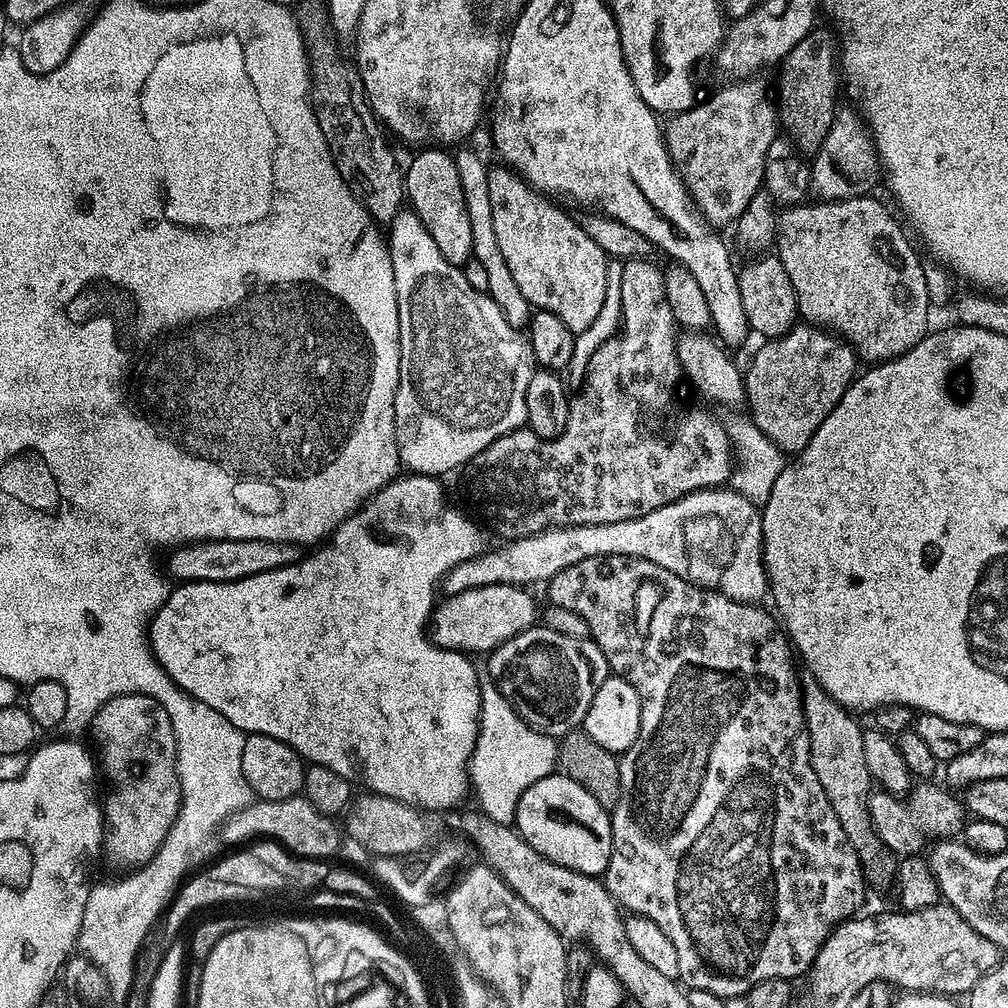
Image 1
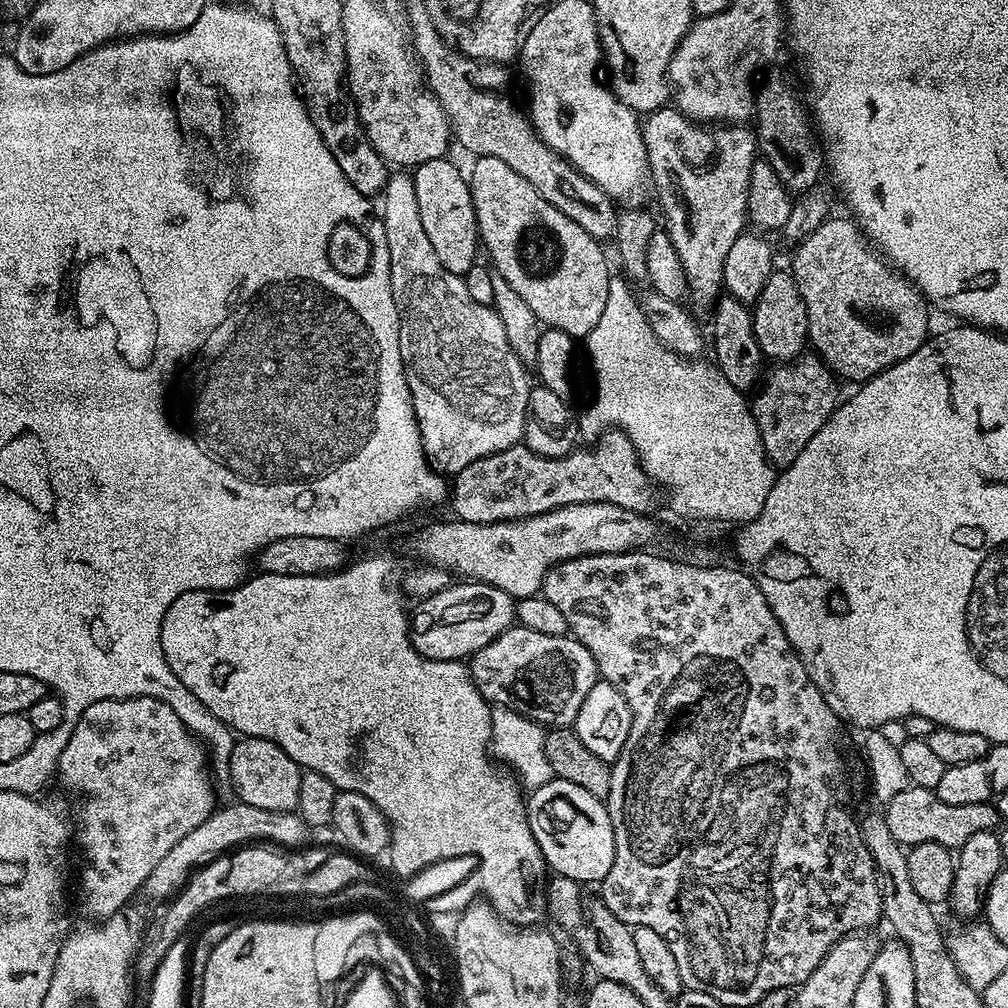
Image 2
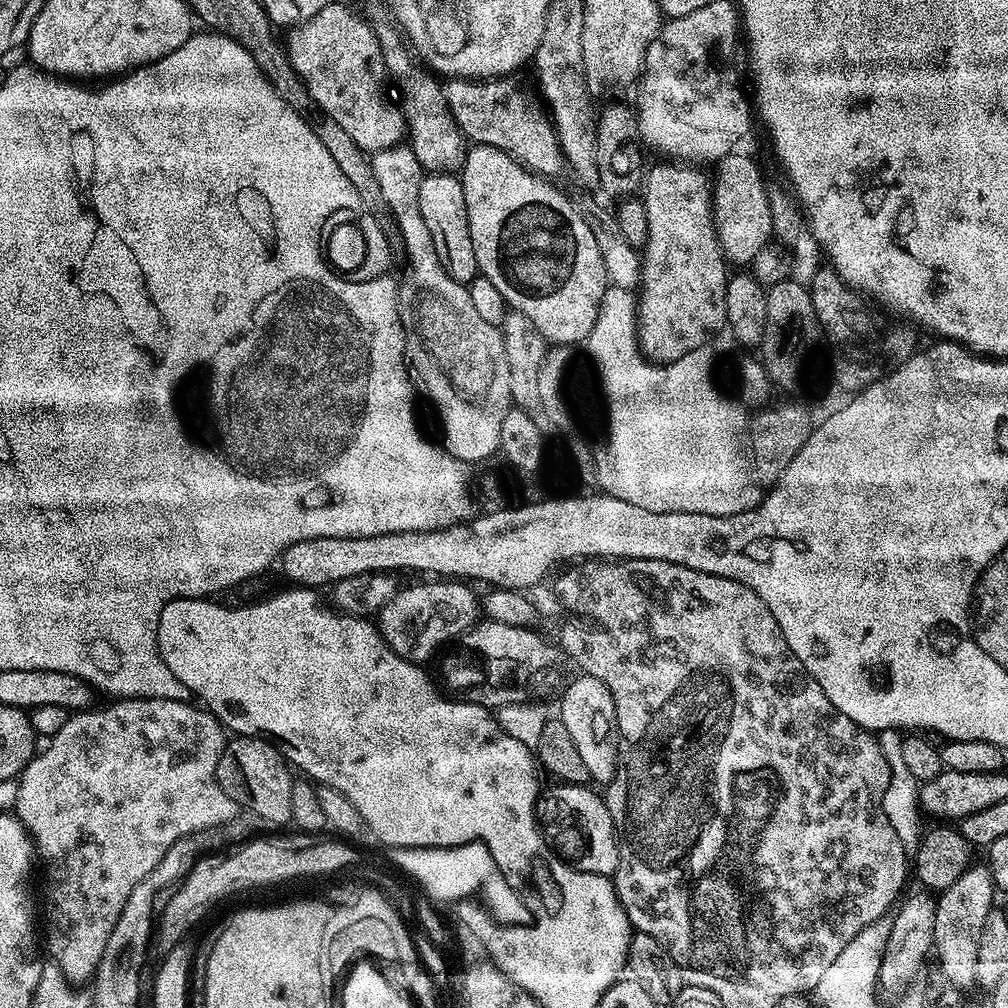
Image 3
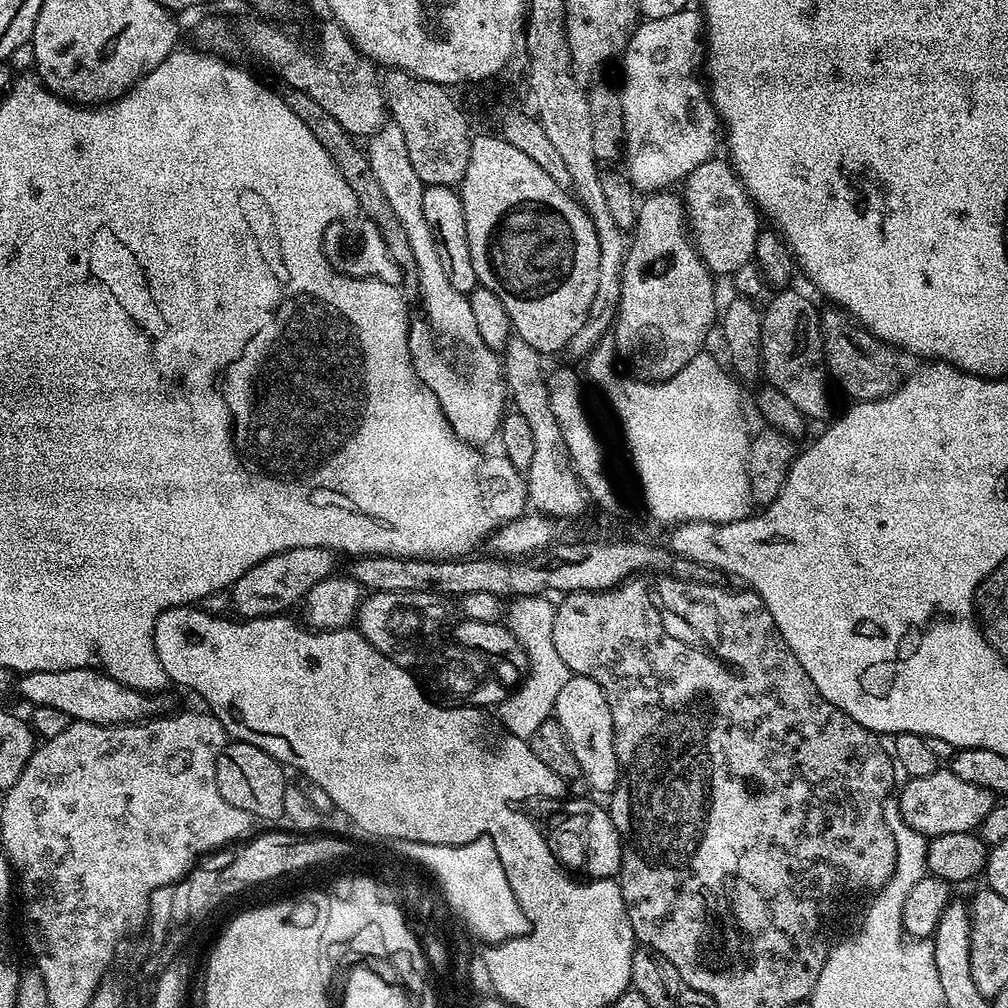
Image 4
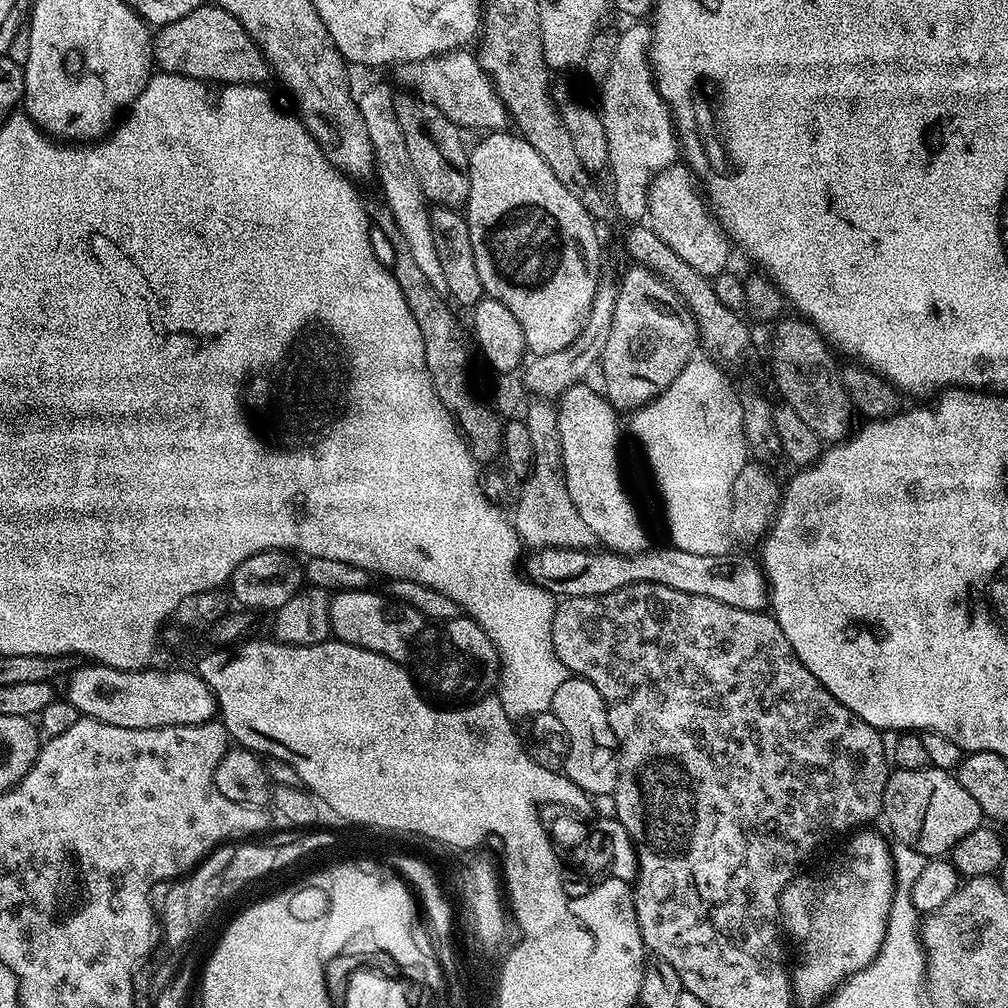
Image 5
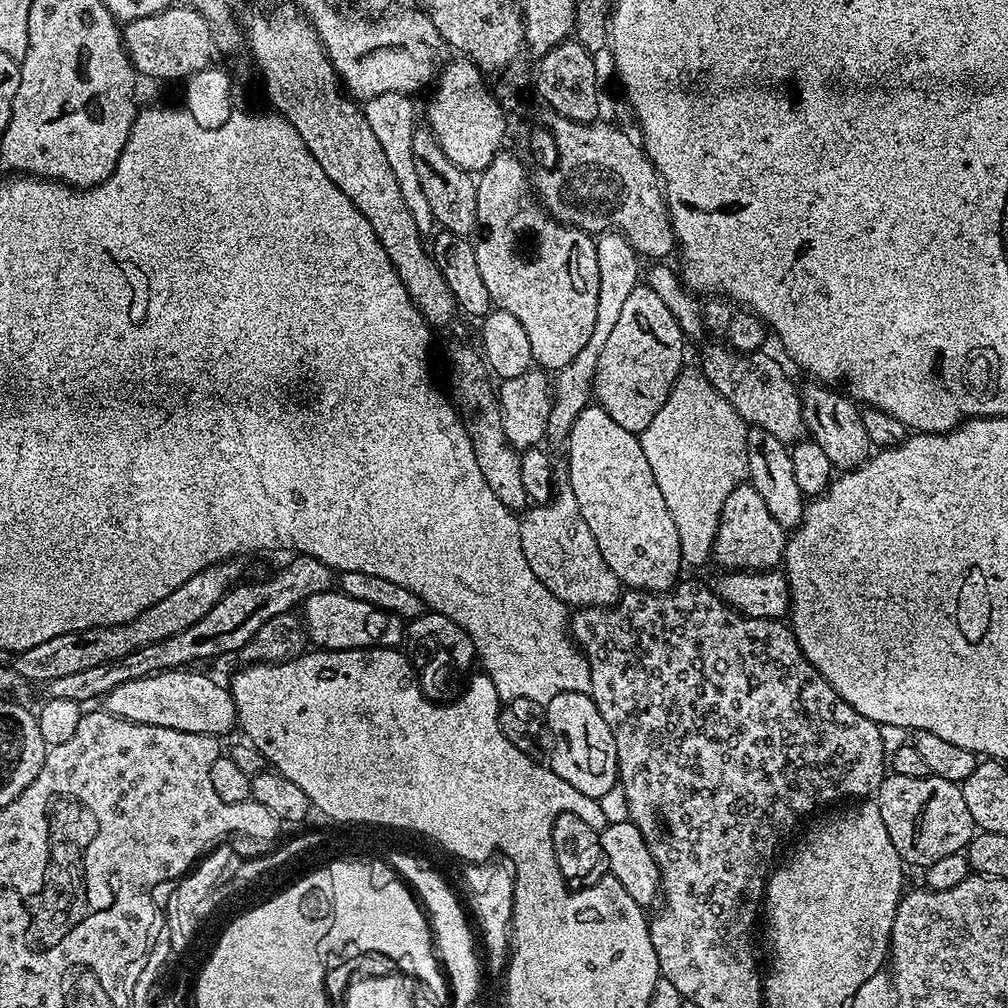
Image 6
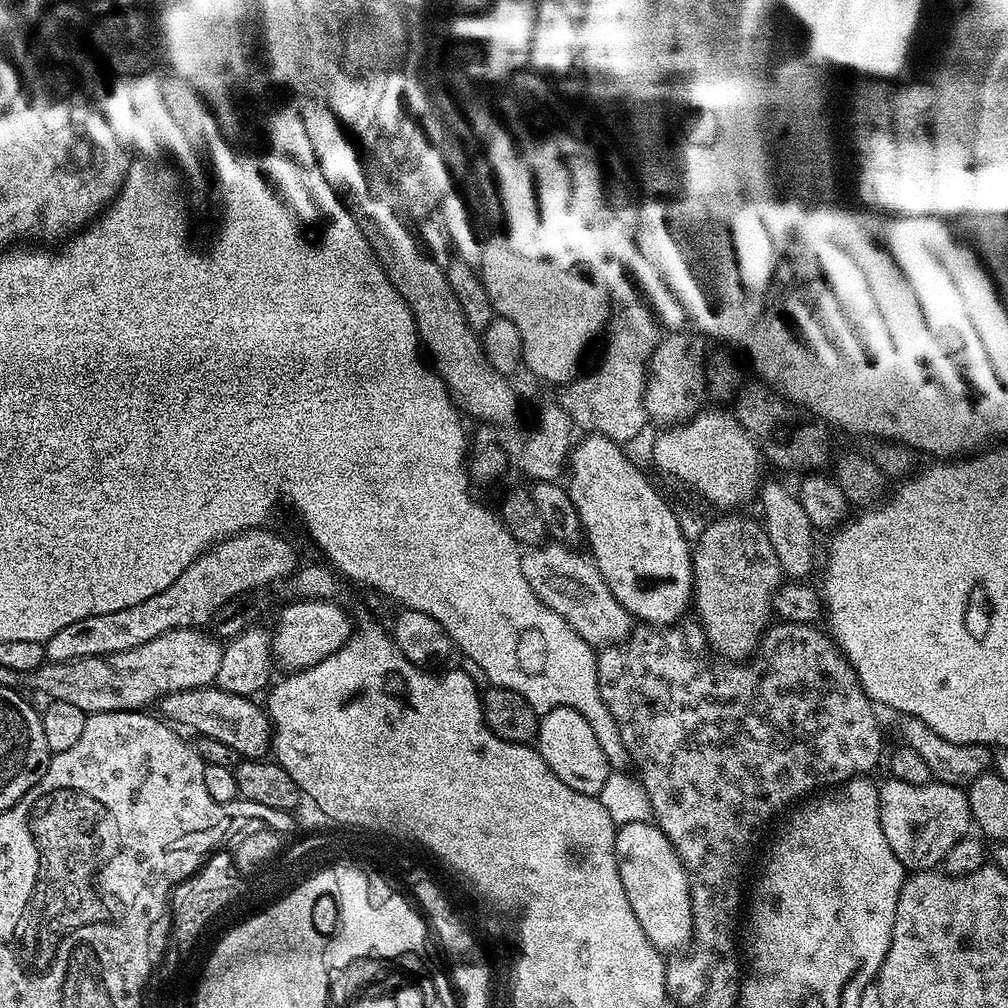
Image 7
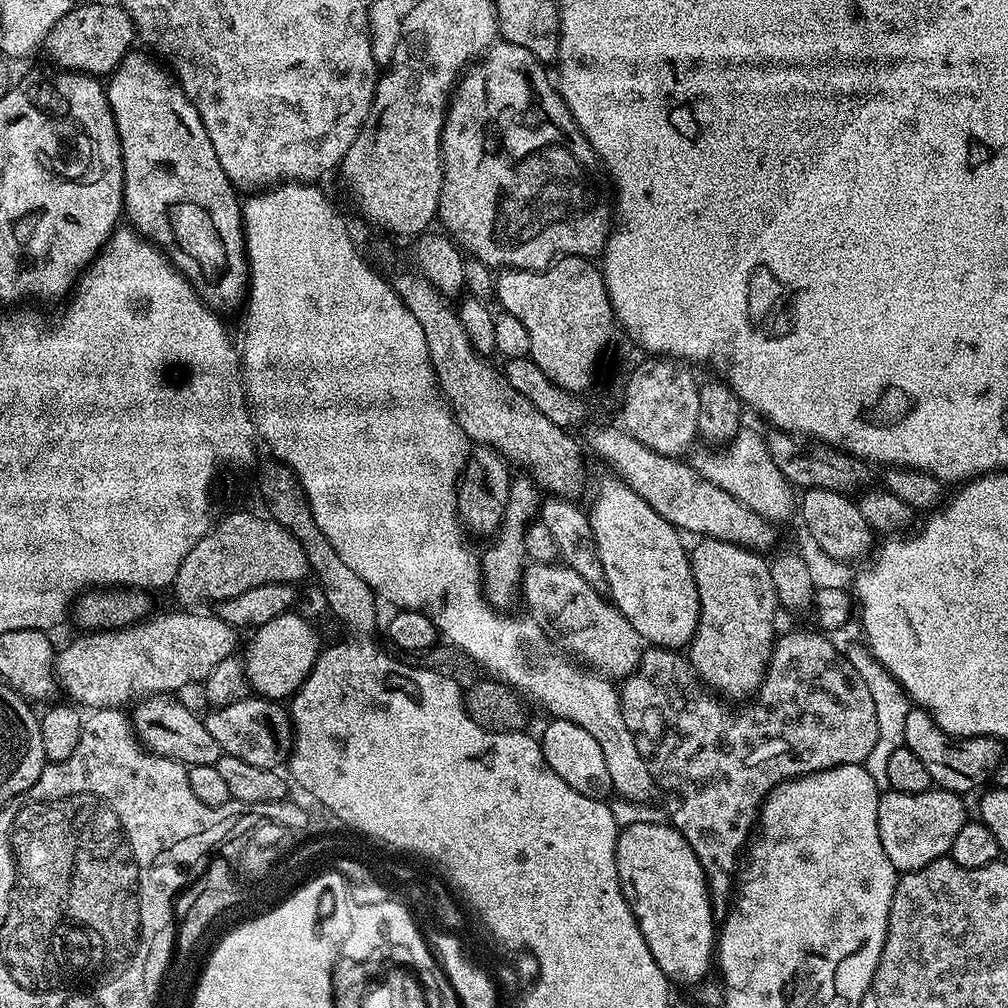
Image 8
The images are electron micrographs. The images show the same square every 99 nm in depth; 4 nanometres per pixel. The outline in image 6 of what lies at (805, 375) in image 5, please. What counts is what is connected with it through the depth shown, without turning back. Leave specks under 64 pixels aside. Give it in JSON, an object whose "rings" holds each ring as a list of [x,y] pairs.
{"rings":[[[808,382],[800,388],[800,401],[807,435],[822,446],[833,469],[847,470],[864,463],[870,452],[866,426],[862,426],[861,409],[843,391],[824,382]]]}

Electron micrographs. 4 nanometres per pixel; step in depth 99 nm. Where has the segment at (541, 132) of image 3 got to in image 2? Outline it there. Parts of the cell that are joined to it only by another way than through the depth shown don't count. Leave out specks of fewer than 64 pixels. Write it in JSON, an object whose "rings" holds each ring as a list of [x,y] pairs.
{"rings":[[[428,10],[410,12],[404,16],[409,29],[409,37],[416,56],[421,60],[425,72],[425,81],[432,93],[438,98],[448,120],[452,123],[453,137],[464,149],[468,150],[473,157],[484,156],[499,158],[510,166],[516,174],[526,178],[528,182],[546,202],[562,211],[580,226],[595,240],[606,242],[613,239],[617,230],[617,218],[619,216],[615,203],[601,188],[589,179],[586,179],[572,164],[561,158],[556,152],[550,150],[542,143],[539,135],[532,128],[527,113],[515,104],[512,96],[512,78],[505,69],[505,65],[498,62],[479,62],[475,57],[462,56],[459,49],[450,45],[441,32],[436,30],[434,22],[429,17]]]}

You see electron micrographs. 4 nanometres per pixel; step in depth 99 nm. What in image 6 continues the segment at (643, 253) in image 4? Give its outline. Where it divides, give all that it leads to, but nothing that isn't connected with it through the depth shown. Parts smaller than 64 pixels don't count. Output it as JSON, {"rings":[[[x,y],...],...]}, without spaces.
{"rings":[[[646,286],[636,287],[622,305],[618,323],[598,354],[592,383],[595,403],[606,410],[622,430],[644,432],[646,426],[654,422],[654,414],[662,410],[682,371],[684,343],[686,337],[670,306],[666,306],[654,290]]]}

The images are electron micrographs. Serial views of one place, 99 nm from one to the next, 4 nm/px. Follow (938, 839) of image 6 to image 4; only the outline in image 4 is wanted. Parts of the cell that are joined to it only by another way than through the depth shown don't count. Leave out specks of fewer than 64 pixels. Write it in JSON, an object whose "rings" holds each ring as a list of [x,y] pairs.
{"rings":[[[938,770],[934,774],[926,774],[926,778],[908,778],[903,784],[899,789],[901,792],[898,792],[902,818],[906,818],[906,822],[914,826],[918,834],[929,838],[979,829],[998,804],[997,797],[990,790],[974,786],[974,782],[962,782],[962,778],[950,770]]]}

